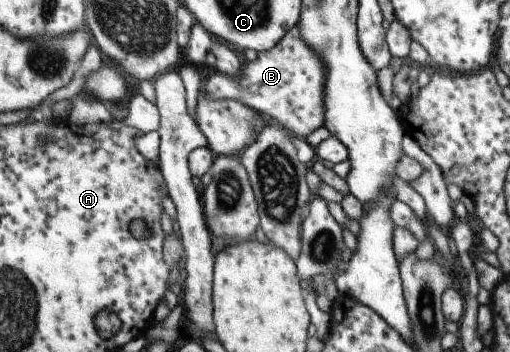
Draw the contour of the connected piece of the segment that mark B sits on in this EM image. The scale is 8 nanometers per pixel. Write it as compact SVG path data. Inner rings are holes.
M297 22L291 30L283 35L283 38L269 50L257 53L255 60L241 59L241 70L235 78L221 74L214 69L209 69L205 75L207 82L203 84L203 90L207 96L211 98L227 98L233 99L253 108L257 113L271 122L279 125L290 134L297 134L297 136L307 136L313 130L323 126L323 80L325 80L325 72L323 72L323 64L321 60L307 48L307 44L301 40L299 36L299 28Z

